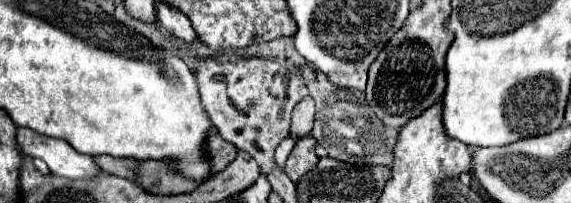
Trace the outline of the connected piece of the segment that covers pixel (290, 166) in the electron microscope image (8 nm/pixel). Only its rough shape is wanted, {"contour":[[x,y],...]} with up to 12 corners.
{"contour":[[303,137],[285,161],[289,179],[297,185],[317,167],[317,139]]}

